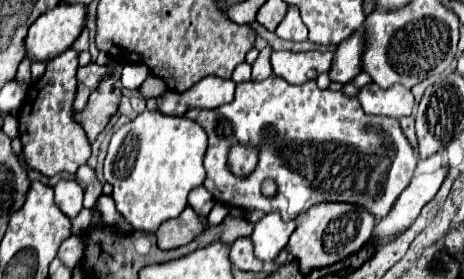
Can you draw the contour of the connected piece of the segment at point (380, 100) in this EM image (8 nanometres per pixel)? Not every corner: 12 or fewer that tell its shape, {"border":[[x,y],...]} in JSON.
{"border":[[402,85],[358,93],[364,113],[408,117],[414,95]]}

